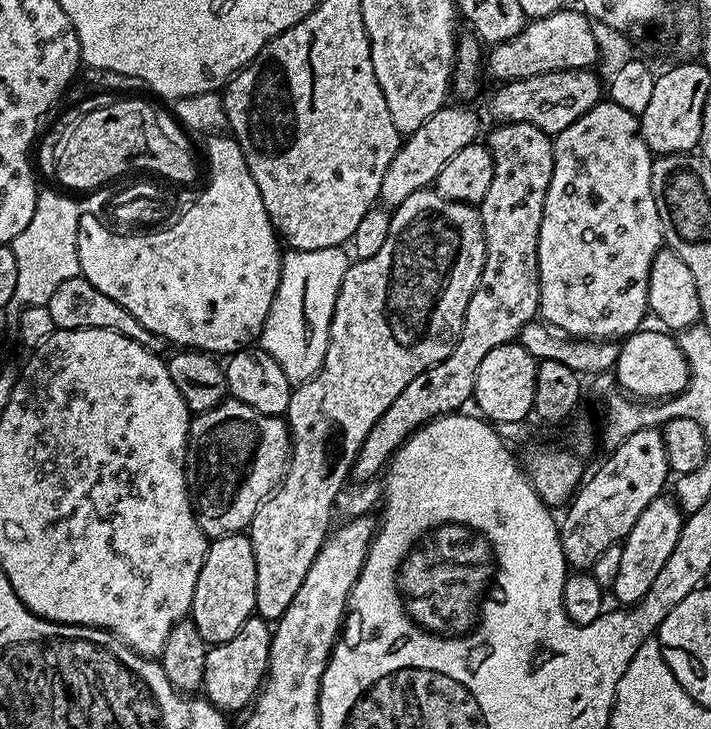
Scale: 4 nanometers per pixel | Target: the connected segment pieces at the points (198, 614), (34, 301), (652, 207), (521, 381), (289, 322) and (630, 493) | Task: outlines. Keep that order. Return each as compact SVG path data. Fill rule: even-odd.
M244 534L212 540L198 574L198 586L194 586L190 619L198 626L198 634L202 634L210 646L230 642L230 638L242 630L242 622L251 618L255 611L256 563L252 541Z
M44 189L37 195L34 217L22 234L11 242L11 250L18 266L18 278L15 280L13 299L21 307L47 307L54 290L60 281L58 274L58 256L64 251L73 253L77 248L77 231L80 229L80 217L83 209L78 200Z
M611 102L596 104L578 122L555 133L552 149L554 174L538 238L539 319L553 329L569 332L572 338L619 341L637 331L649 315L650 266L664 244L654 184L652 188L654 154L642 138L638 116Z
M520 342L503 344L490 350L490 354L482 358L474 378L472 400L480 407L479 415L495 423L527 421L527 416L533 411L537 363L536 357L531 356Z
M343 247L309 252L292 250L283 257L280 284L258 344L263 351L271 354L278 366L282 366L288 380L303 382L320 371L326 358L338 290L349 263L349 253Z
M655 427L630 434L607 455L608 461L580 484L567 505L564 521L561 519L558 524L564 559L576 570L591 569L602 550L620 544L630 534L634 522L638 522L642 510L665 491L668 476L670 480L664 437Z

